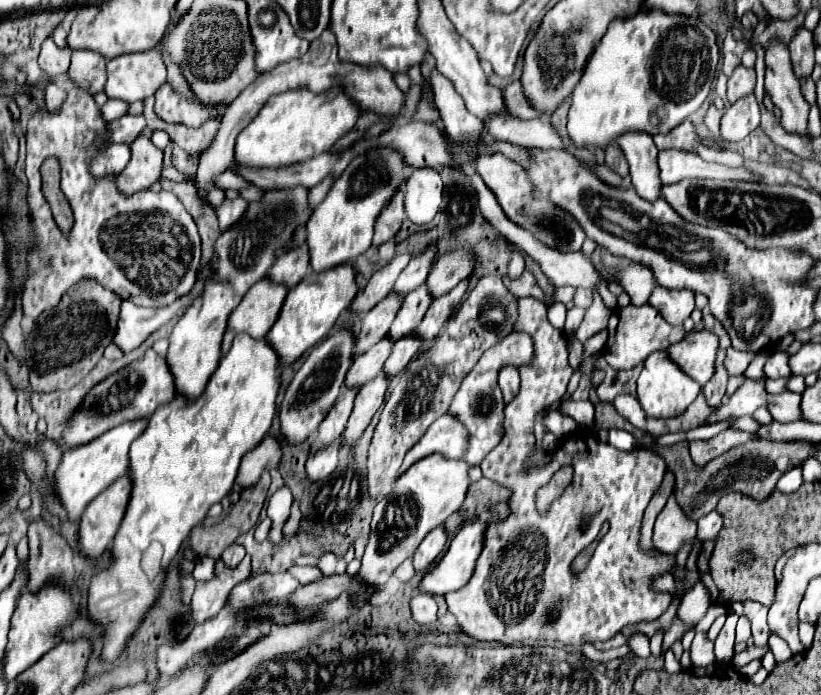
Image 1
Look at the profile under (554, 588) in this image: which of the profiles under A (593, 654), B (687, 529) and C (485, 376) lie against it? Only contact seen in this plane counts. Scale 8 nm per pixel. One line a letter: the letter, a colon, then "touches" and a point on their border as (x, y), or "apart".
A: touches (585, 643)
B: touches (663, 551)
C: touches (500, 438)

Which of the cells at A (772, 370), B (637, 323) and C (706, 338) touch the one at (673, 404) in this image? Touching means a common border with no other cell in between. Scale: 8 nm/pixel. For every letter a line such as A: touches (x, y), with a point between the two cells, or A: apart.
A: apart
B: touches (653, 352)
C: touches (681, 369)

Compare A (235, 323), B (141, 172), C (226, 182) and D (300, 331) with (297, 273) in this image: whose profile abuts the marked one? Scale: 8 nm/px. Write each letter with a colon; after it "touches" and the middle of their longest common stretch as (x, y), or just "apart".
A: touches (276, 282)
B: apart
C: apart
D: touches (299, 281)

